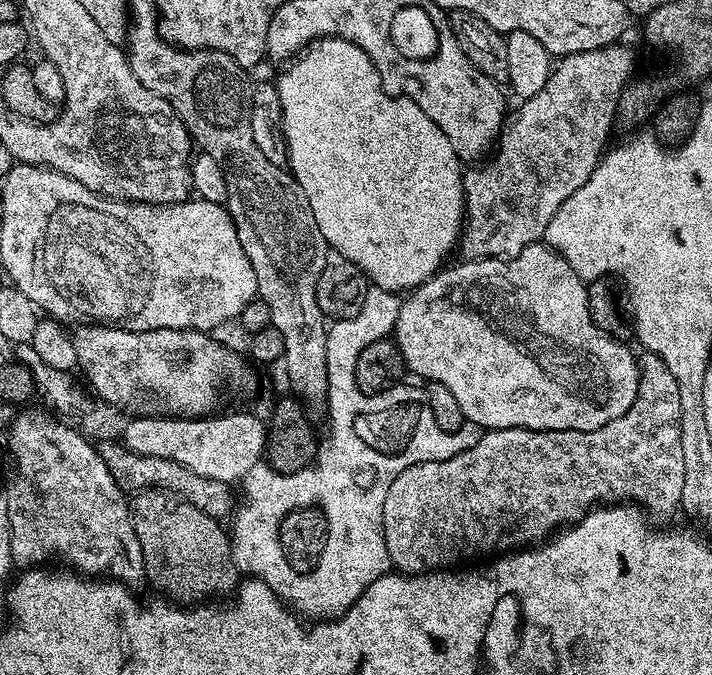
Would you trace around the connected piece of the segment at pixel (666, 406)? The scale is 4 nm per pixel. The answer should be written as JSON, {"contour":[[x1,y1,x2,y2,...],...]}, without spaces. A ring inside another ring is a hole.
{"contour":[[645,351,639,357,640,381,634,402,620,418,606,422,604,426,589,432,578,430,554,430,553,432,535,432,529,428,493,428,485,431,478,442,474,442,466,450,454,454,445,460,422,462,402,470,394,482,390,482,390,490,384,499,384,537,388,553,392,559,392,568,400,574,427,574,433,570,444,570,456,566,459,560,472,562,475,556,508,554,513,550,523,550,545,538,551,537,557,530,581,520,593,508,605,502,631,502,639,506,653,521,668,522,675,512,681,511,682,482,686,478,686,466,682,466,682,426,680,425,680,407,678,406,678,382,674,382,674,374,666,370,666,362,654,353]]}

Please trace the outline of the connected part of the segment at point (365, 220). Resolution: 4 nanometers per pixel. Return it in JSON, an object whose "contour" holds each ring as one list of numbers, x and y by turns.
{"contour":[[337,36,314,40,295,59,285,63,283,68,284,73,275,78,274,85,280,99,280,127,284,130,284,144,288,147,287,167,302,194,306,194,306,202,310,202,310,210,314,214,314,222,318,222,318,230,322,230,322,238,326,238,331,251,340,252,342,258,355,261,373,285,397,294,419,288,445,267,447,260,444,259,457,247,466,219,462,161,456,155,454,146,450,146,450,138,442,134,440,127,413,100,405,96,391,96,382,86,382,78,376,72,374,62,370,62,370,58,358,46,354,46,354,42,346,42]]}

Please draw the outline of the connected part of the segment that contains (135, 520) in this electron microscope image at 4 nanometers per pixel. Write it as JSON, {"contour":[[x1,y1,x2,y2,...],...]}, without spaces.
{"contour":[[146,488,137,491,131,497,132,525,134,534,138,534,138,546,142,546,144,559,144,575,147,583,157,588,169,601,179,602,184,606,192,606,197,602,208,602,213,598,224,598,235,593,238,587,236,564,232,561,232,546,229,533,219,519,180,499,175,494,163,490]]}

